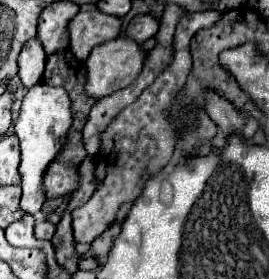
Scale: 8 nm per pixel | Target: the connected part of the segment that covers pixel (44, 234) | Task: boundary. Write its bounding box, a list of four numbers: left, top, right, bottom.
[34,220,54,240]

